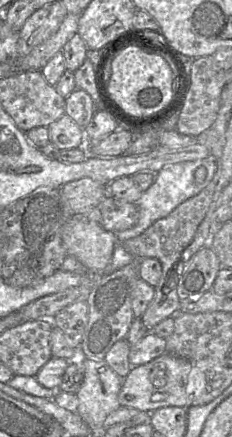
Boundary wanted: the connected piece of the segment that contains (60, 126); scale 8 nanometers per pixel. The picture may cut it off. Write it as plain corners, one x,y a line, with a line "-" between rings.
67,115
47,126
50,143
60,150
85,148
88,150
90,141
85,135
85,129
81,128

